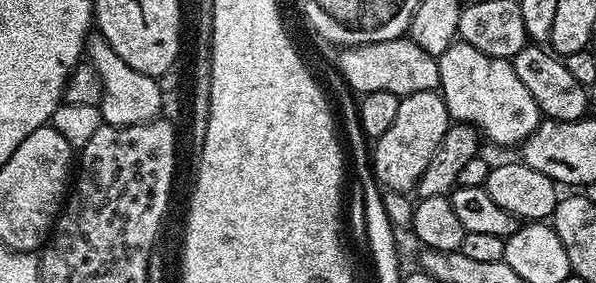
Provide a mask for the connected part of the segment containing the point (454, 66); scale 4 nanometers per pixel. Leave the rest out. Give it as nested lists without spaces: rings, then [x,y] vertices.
[[[462,41],[452,43],[445,53],[438,57],[439,61],[439,85],[438,90],[443,96],[447,112],[452,120],[457,123],[467,123],[474,127],[484,140],[496,143],[499,147],[511,147],[521,145],[537,129],[541,121],[541,112],[537,101],[533,101],[533,93],[517,81],[517,73],[513,69],[510,59],[498,59],[481,53],[481,49],[473,49],[473,45]]]

